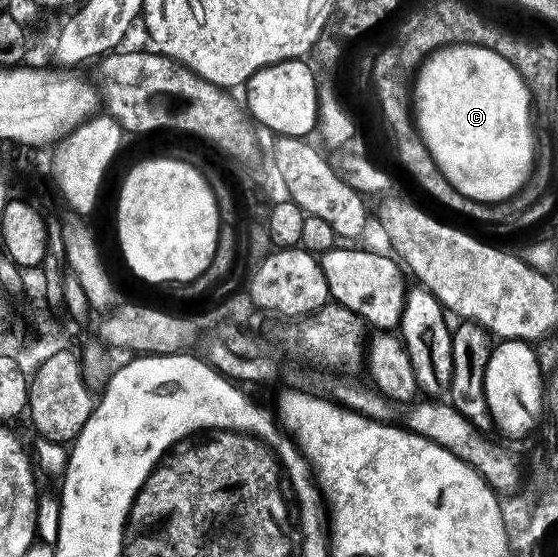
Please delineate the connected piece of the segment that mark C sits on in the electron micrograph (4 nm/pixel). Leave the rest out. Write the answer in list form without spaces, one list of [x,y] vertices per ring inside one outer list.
[[[450,46],[447,50],[440,50],[438,53],[427,58],[422,69],[416,75],[416,85],[412,90],[412,98],[416,103],[416,121],[418,130],[422,133],[422,140],[428,144],[428,148],[434,157],[434,165],[442,169],[442,174],[450,181],[465,198],[474,202],[497,204],[508,202],[514,199],[525,189],[533,177],[536,167],[536,155],[539,152],[539,135],[534,134],[534,118],[536,120],[536,103],[532,97],[531,87],[527,79],[520,76],[510,61],[498,54],[497,49],[476,48],[475,46]]]

